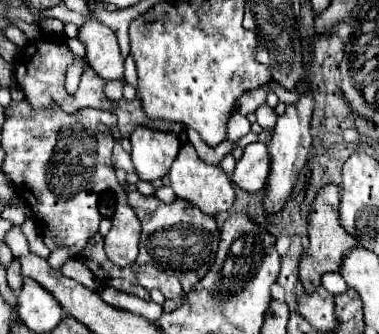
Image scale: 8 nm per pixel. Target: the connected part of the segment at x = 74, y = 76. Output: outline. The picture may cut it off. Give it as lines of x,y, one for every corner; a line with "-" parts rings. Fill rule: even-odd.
77,63
77,65
73,65
73,67
69,67
69,71
67,71
67,91
75,91
77,89
77,85
79,85
79,77
81,77
81,65

